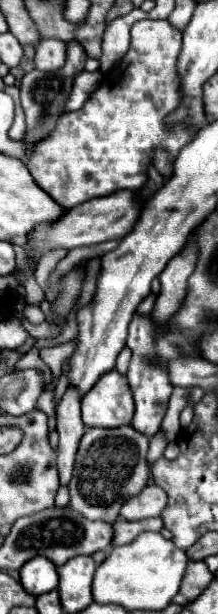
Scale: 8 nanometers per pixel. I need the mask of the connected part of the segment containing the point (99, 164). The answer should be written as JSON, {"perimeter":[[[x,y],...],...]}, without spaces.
{"perimeter":[[[141,20],[137,22],[133,28],[131,28],[131,50],[125,54],[125,58],[119,62],[117,68],[113,68],[105,78],[103,78],[103,84],[89,96],[89,100],[83,104],[81,110],[77,112],[67,112],[65,116],[61,116],[61,120],[57,122],[57,130],[47,136],[43,142],[39,142],[35,148],[33,148],[33,154],[31,154],[31,160],[27,162],[29,166],[29,172],[31,176],[35,178],[35,182],[65,210],[73,208],[73,206],[79,206],[91,198],[101,198],[101,196],[109,196],[117,190],[141,190],[147,182],[147,166],[151,164],[151,150],[155,146],[161,146],[163,150],[167,150],[169,154],[177,156],[179,150],[191,142],[191,138],[195,136],[191,128],[187,126],[175,126],[173,130],[167,130],[165,128],[165,118],[169,112],[173,112],[179,104],[181,104],[181,92],[179,92],[179,78],[177,78],[177,56],[179,56],[179,50],[181,50],[181,32],[175,30],[171,24],[167,24],[167,20]]]}

